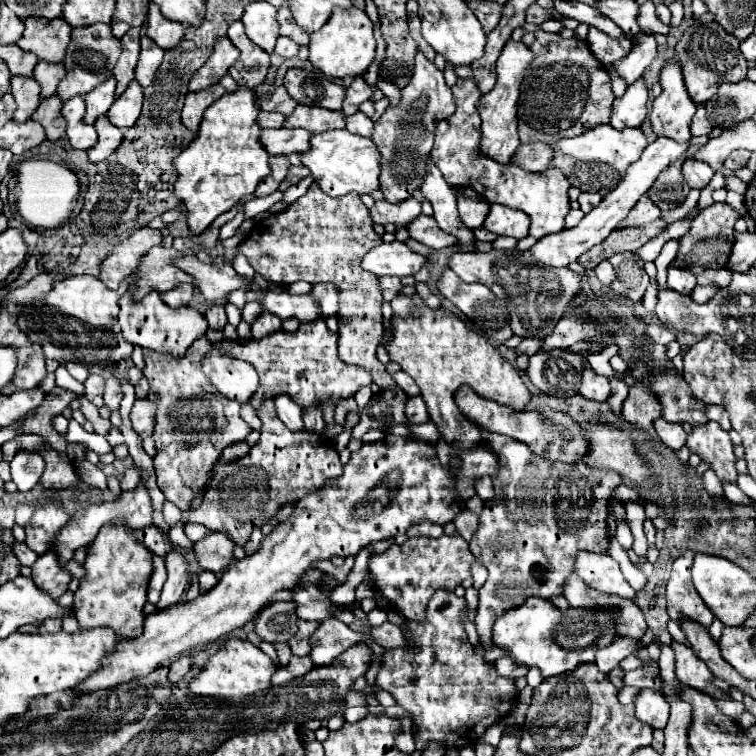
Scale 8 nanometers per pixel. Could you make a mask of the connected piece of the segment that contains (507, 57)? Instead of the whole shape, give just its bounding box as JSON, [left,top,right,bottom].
[477,40,533,164]

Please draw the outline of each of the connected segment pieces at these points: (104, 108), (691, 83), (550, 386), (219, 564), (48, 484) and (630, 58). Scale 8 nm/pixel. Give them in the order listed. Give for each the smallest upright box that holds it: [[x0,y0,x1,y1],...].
[[83,78,115,124],[675,22,747,104],[527,350,583,396],[193,532,237,574],[37,444,79,489],[615,34,657,84]]

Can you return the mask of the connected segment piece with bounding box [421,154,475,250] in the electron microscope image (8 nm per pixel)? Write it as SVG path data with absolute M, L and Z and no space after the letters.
M429 154L429 158L425 158L425 170L427 172L425 172L425 178L421 184L421 194L433 204L433 210L435 210L433 218L445 232L457 236L459 244L463 244L467 250L471 250L475 236L459 220L455 190L445 182L445 178L443 178L441 170L437 170L437 164L433 162L431 154Z

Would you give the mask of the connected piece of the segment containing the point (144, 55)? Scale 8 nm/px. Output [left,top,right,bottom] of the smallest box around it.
[135,26,163,88]

